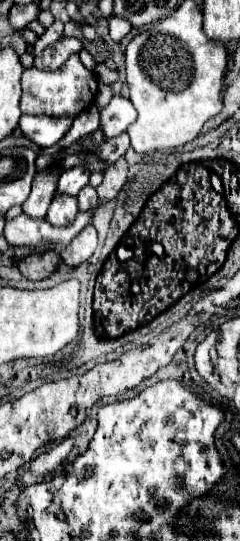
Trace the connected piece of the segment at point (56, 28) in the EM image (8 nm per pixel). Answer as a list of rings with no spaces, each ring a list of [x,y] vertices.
[[[55,21],[33,45],[33,55],[39,55],[48,45],[56,43],[58,39],[63,37],[63,31],[64,24],[61,21]]]

